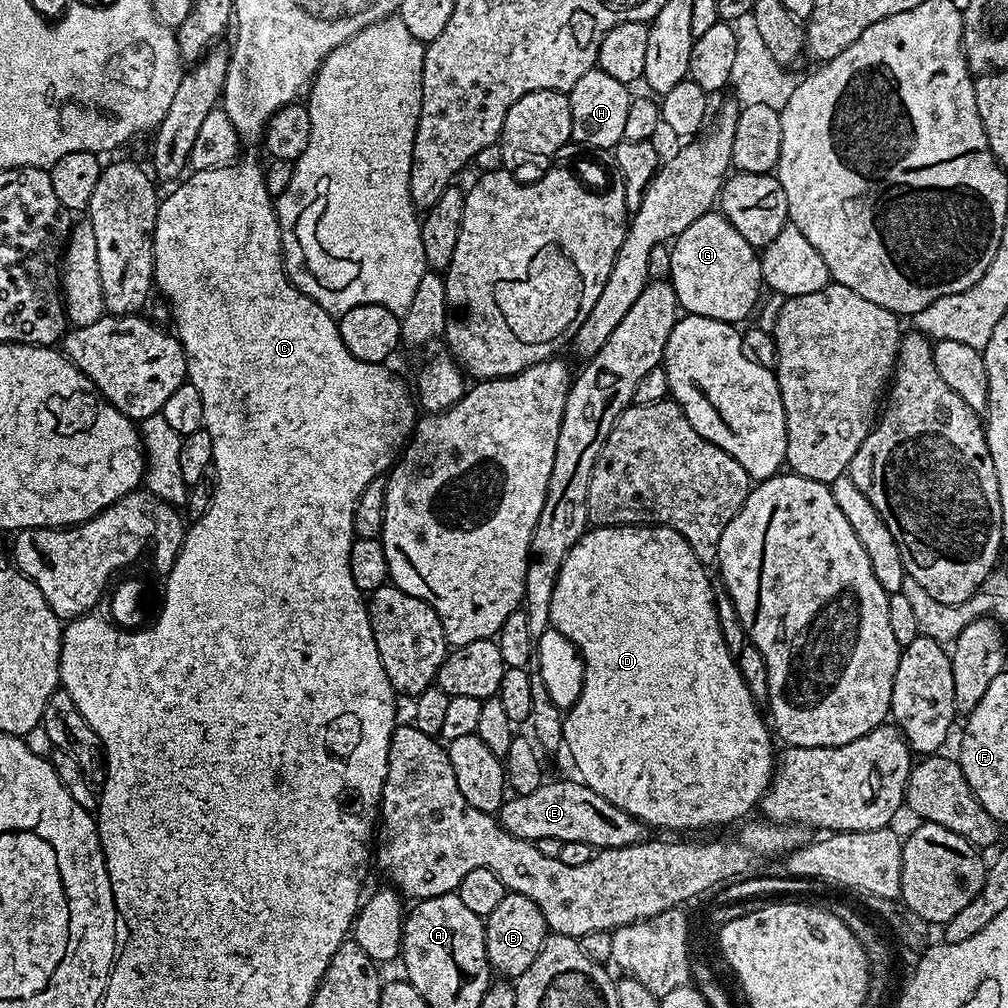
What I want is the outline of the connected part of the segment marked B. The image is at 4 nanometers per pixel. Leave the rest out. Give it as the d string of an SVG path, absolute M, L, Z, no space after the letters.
M505 891L502 902L486 918L484 926L486 934L486 954L493 973L504 978L518 978L538 958L544 945L544 939L549 936L550 929L542 910L526 894Z

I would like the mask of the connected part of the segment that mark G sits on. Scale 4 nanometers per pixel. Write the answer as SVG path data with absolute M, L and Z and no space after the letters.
M711 210L696 222L690 223L690 226L675 238L671 250L670 283L674 286L678 302L685 313L735 325L739 325L740 320L751 314L752 307L760 296L760 288L762 289L760 257L757 249L753 248L750 242L746 242L746 238L742 238L738 230L734 230L734 226L725 218L723 212Z

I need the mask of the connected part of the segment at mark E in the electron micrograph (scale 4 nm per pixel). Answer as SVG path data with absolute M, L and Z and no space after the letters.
M579 779L552 780L540 784L531 794L513 795L500 807L500 825L514 838L537 841L542 838L558 838L566 842L586 842L593 849L629 848L649 839L649 829L640 820L635 820L626 810L606 802L602 794L590 790Z

